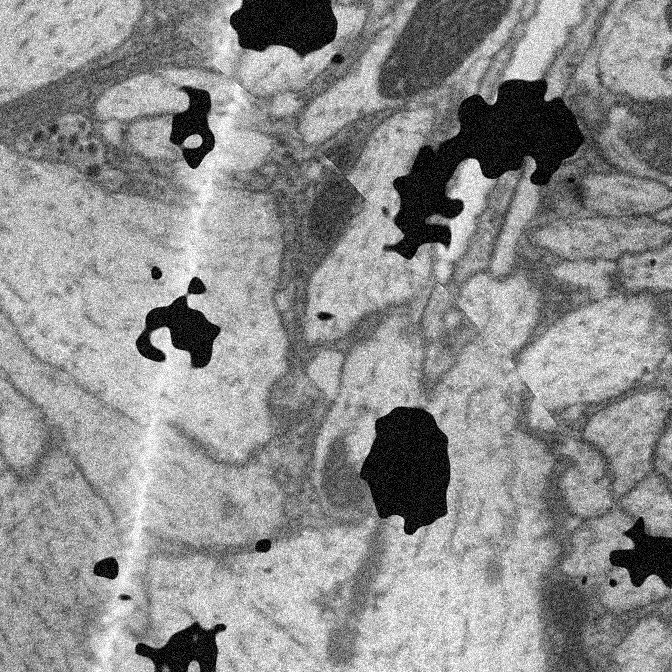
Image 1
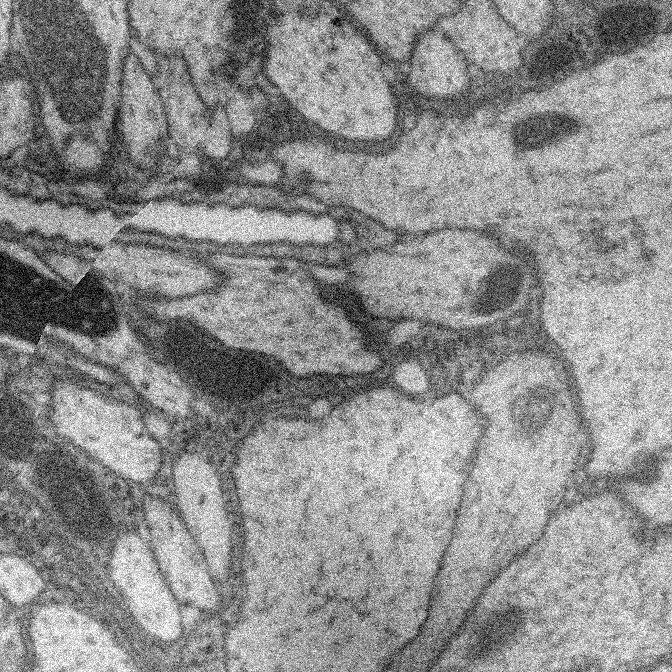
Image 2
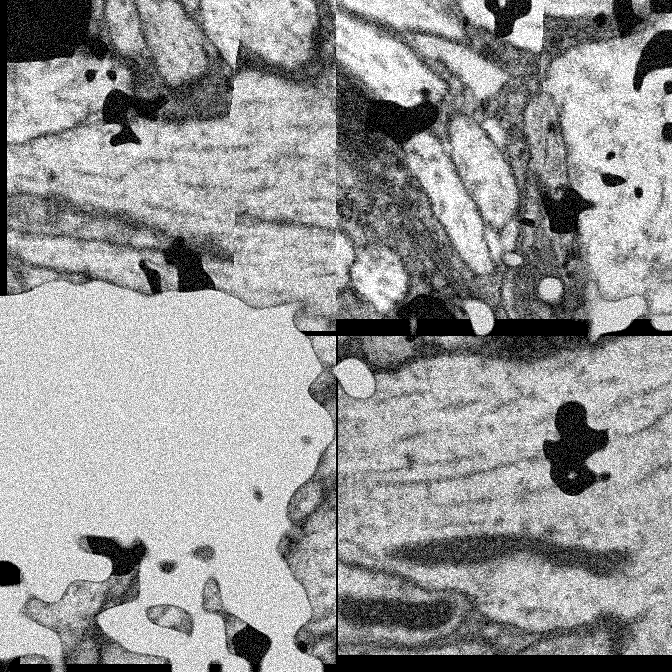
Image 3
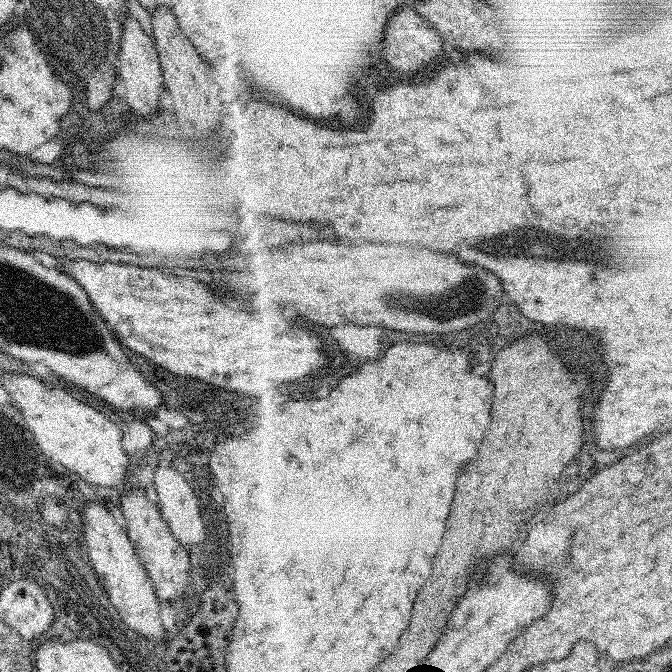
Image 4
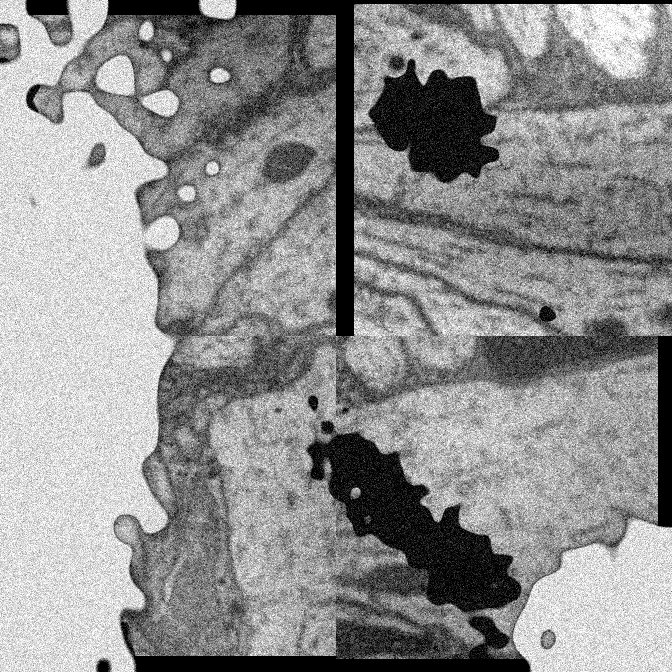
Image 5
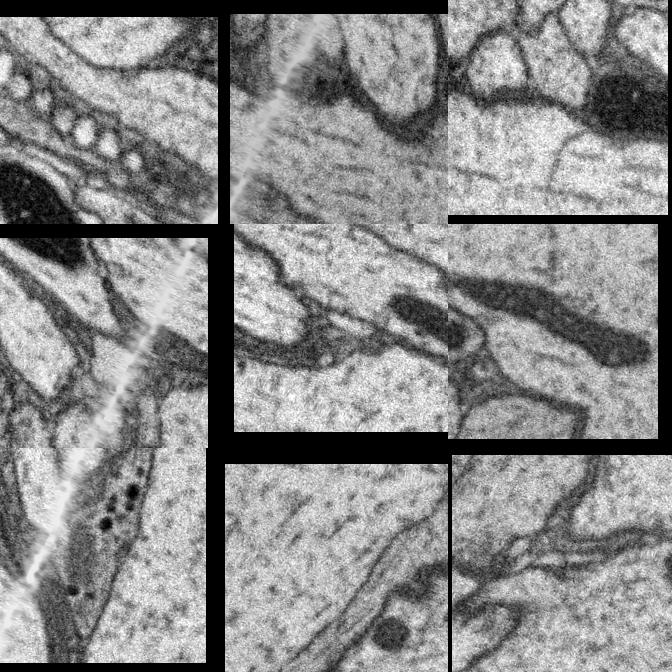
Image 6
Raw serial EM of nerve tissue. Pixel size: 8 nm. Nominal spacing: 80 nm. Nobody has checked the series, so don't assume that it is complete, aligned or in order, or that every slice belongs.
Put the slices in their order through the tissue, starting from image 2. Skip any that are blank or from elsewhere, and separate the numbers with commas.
2, 1, 4, 6, 3, 5

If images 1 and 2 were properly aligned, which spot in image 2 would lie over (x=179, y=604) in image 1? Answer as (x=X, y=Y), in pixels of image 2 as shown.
(x=643, y=423)

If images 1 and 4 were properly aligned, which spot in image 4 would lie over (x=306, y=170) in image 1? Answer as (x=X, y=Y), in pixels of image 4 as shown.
(x=186, y=431)

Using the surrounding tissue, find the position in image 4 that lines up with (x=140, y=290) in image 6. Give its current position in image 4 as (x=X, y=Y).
(x=148, y=343)

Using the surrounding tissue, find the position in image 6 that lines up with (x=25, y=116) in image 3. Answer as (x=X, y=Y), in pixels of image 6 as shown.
(x=114, y=38)

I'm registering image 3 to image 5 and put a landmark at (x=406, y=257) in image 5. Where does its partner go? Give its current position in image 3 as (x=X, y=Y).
(x=50, y=265)

